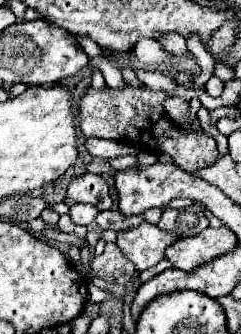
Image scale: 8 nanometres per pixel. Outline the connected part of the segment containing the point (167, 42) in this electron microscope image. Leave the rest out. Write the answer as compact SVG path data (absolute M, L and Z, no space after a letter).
M166 32L166 34L160 34L156 36L156 40L162 44L162 48L170 54L188 54L188 48L186 48L186 40L184 36L180 36L178 32Z

